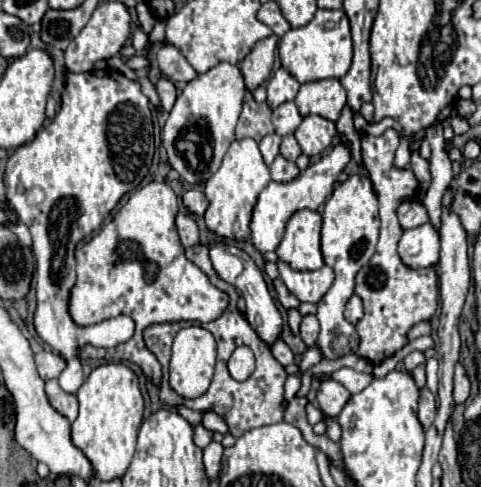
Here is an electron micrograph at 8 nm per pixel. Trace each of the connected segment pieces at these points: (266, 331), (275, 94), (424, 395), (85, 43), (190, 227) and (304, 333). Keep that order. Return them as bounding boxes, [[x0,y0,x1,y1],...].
[[210,243,282,349],[268,69,300,109],[418,387,436,429],[64,1,130,73],[176,213,200,249],[300,315,320,347]]

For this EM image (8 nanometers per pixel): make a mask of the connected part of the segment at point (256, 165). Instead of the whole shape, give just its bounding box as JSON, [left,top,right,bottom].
[204,139,270,241]

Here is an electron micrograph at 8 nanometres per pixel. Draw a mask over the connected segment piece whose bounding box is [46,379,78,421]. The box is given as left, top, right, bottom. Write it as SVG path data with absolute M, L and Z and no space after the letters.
M56 379L46 381L46 395L48 395L50 405L52 405L60 415L64 415L68 421L74 421L74 419L78 417L78 399L76 399L76 395L64 393L64 391L58 387L58 381L56 381Z

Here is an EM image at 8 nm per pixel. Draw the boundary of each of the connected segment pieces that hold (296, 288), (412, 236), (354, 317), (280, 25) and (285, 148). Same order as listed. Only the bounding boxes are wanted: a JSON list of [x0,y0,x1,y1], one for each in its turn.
[[276,259,334,303],[398,223,440,269],[346,293,364,325],[258,1,290,37],[280,135,302,161]]

